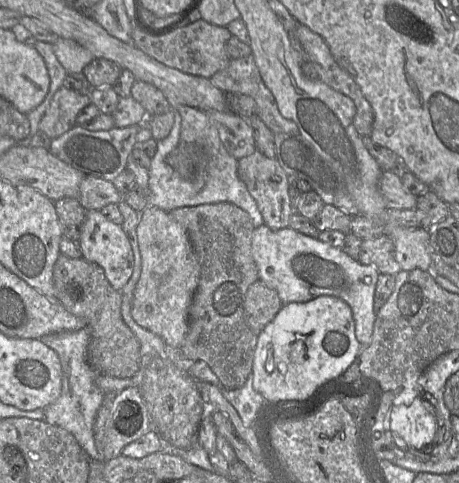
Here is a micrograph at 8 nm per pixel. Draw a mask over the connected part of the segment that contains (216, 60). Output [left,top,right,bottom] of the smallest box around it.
[131,18,232,78]

